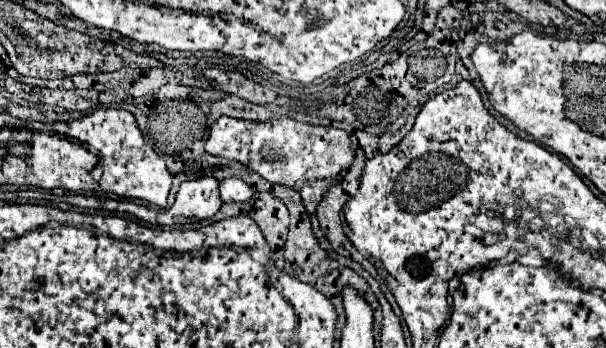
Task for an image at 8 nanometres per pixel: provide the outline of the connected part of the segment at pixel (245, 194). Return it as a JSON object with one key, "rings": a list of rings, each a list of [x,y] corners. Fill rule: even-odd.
{"rings":[[[232,176],[232,178],[224,178],[220,182],[220,196],[224,202],[246,202],[250,200],[250,196],[254,194],[252,186],[248,186],[244,180]]]}

